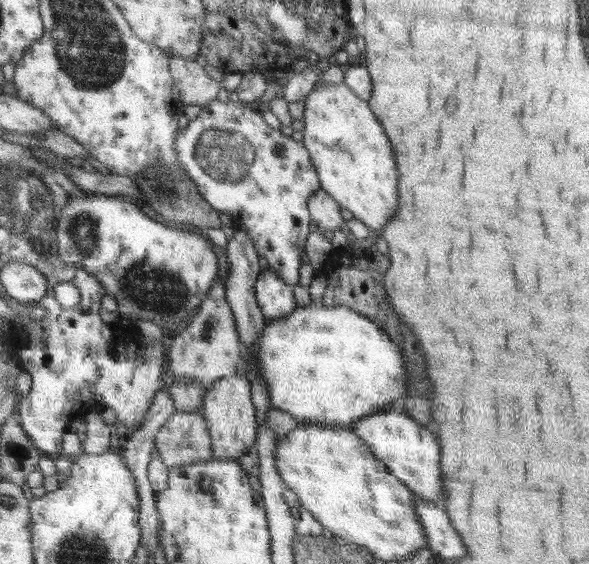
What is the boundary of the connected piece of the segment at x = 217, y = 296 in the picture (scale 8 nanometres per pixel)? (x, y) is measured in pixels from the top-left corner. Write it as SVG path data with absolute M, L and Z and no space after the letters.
M223 280L212 286L212 292L200 305L200 314L191 319L180 332L175 332L172 347L166 352L166 370L175 375L174 382L184 378L196 379L208 390L219 378L238 373L241 349L242 339L231 306L228 305L227 287Z

